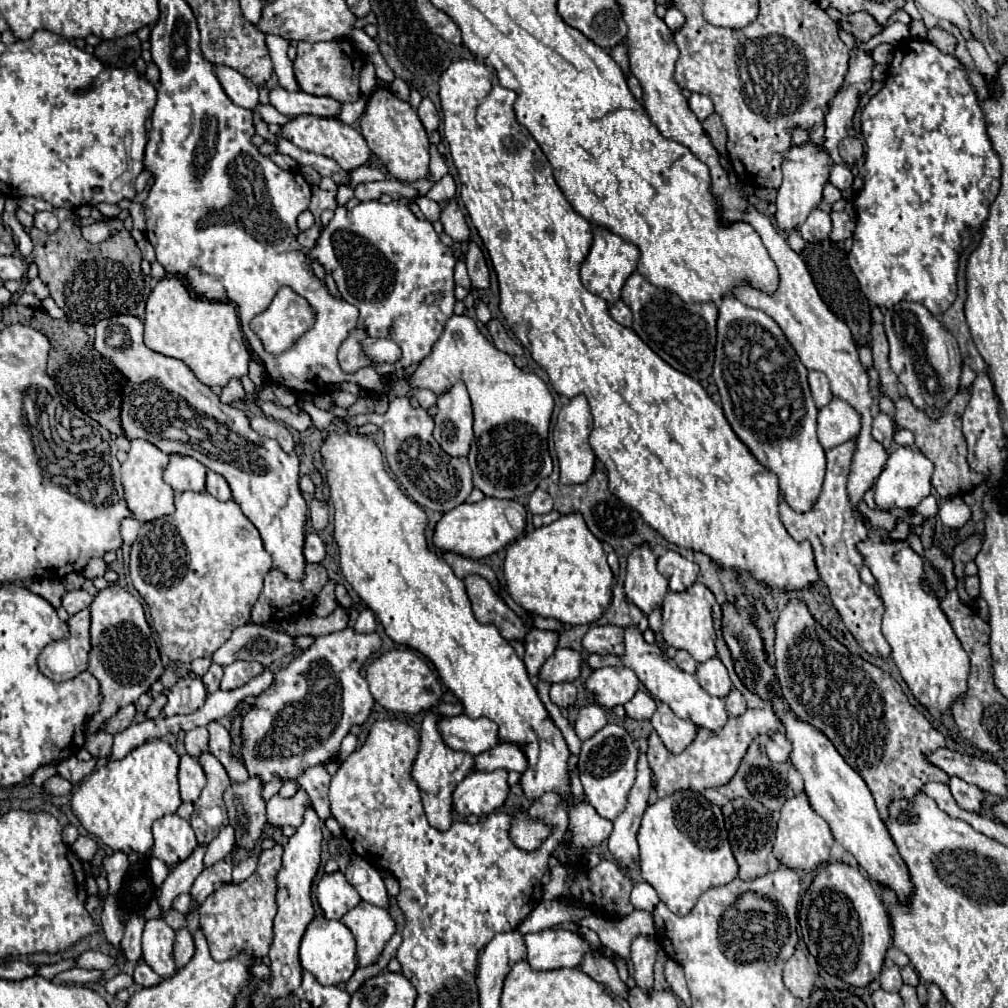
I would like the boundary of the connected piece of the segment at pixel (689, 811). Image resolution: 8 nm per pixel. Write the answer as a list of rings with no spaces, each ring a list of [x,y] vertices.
[[[679,791],[673,797],[659,799],[655,805],[649,805],[641,829],[637,833],[637,843],[641,851],[641,875],[643,879],[659,893],[659,899],[675,913],[675,915],[687,915],[701,893],[705,893],[711,887],[721,887],[731,883],[737,877],[739,865],[731,853],[731,845],[727,841],[727,829],[721,815],[721,809],[707,801],[703,795],[693,791]]]

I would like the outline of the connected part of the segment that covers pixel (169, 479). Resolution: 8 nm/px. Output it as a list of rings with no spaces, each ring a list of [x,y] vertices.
[[[173,453],[169,455],[169,463],[163,471],[163,481],[169,483],[177,493],[205,491],[205,473],[205,465],[201,465],[193,457]]]

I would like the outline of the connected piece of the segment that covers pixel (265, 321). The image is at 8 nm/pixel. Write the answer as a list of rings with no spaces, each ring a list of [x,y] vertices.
[[[284,286],[271,301],[269,309],[251,321],[251,329],[269,353],[283,353],[289,349],[305,329],[313,325],[313,313],[307,311],[305,299],[297,297]]]

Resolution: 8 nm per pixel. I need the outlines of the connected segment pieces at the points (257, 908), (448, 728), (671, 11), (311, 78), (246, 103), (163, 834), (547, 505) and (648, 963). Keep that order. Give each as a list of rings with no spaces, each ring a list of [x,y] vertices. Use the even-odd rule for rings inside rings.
[[[281,849],[261,853],[261,867],[241,883],[225,883],[213,891],[201,907],[201,929],[205,931],[211,957],[225,961],[239,951],[267,957],[273,941],[273,917],[277,913],[277,873],[281,869]]]
[[[443,717],[439,721],[439,731],[449,747],[457,751],[467,751],[471,755],[485,753],[499,743],[499,727],[485,717]]]
[[[669,7],[663,21],[667,23],[667,27],[669,27],[671,31],[677,31],[677,29],[685,23],[685,17],[683,17],[683,13],[679,13],[675,7]]]
[[[349,39],[325,41],[325,43],[307,43],[299,41],[297,59],[293,63],[295,79],[299,89],[315,97],[333,97],[339,103],[359,99],[359,71],[363,67],[363,57],[357,53]]]
[[[223,65],[215,69],[217,69],[217,79],[221,81],[221,87],[225,89],[227,97],[235,105],[249,111],[253,111],[259,105],[259,89],[247,77],[241,77],[241,73]]]
[[[175,813],[163,815],[153,823],[153,837],[155,837],[155,845],[151,855],[169,865],[179,865],[197,847],[197,839],[191,829],[191,823]]]
[[[535,489],[531,493],[531,497],[529,497],[529,505],[527,507],[529,507],[529,511],[533,515],[545,515],[545,513],[549,513],[553,509],[553,499],[551,499],[551,495],[547,491]]]
[[[637,935],[631,943],[631,963],[635,967],[635,981],[641,989],[653,989],[653,965],[657,961],[659,943],[647,935]]]

